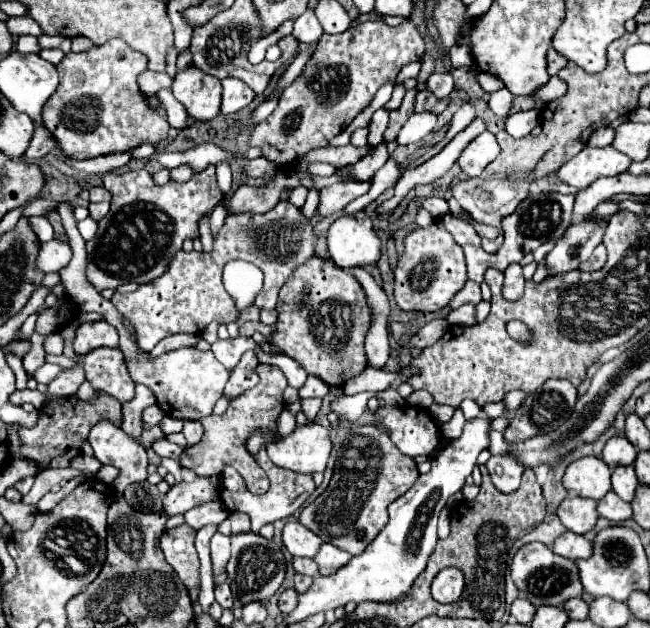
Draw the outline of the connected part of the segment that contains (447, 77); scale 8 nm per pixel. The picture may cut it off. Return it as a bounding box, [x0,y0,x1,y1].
[427,72,454,98]

